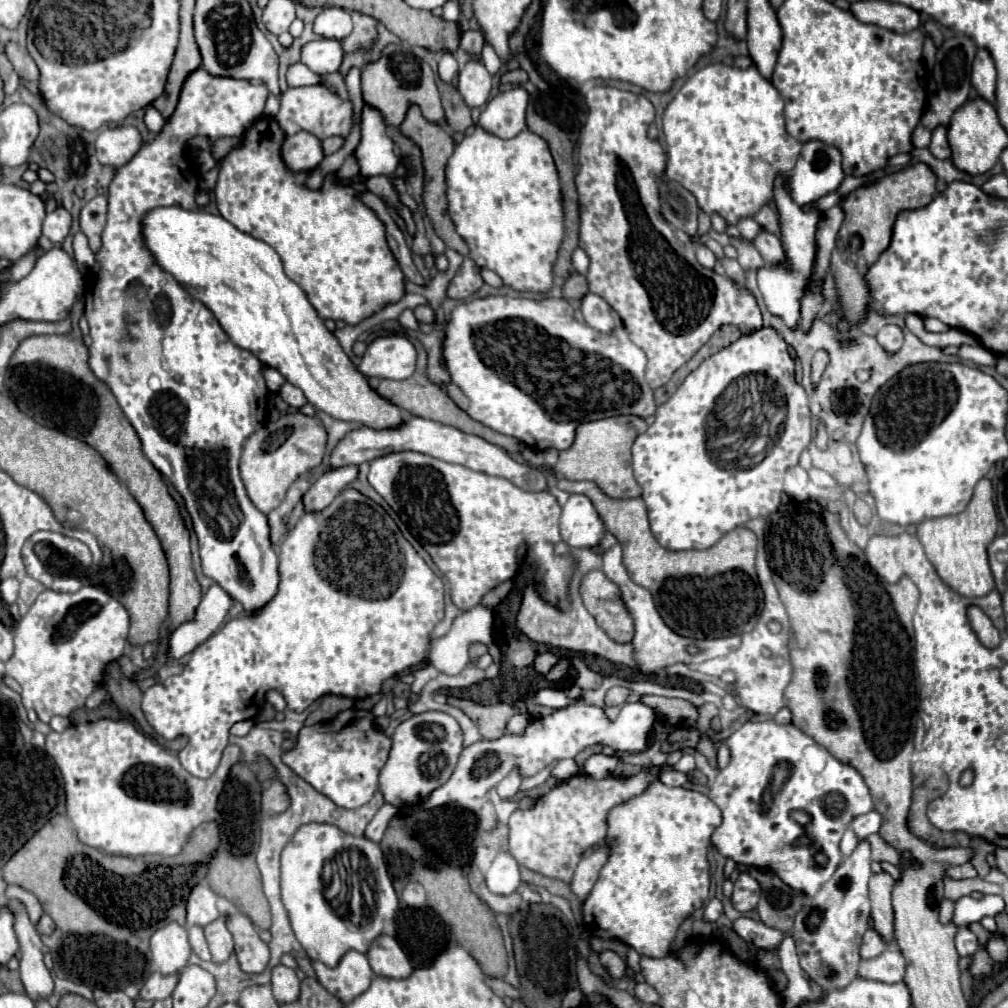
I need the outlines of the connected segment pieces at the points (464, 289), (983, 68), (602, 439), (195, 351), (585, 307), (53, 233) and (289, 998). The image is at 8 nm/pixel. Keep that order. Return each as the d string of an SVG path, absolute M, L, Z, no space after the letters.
M465 258L463 266L459 268L459 272L455 274L455 278L447 288L447 296L453 300L463 300L475 290L479 290L481 286L483 286L483 278L479 274L479 266L471 258Z
M977 50L973 70L971 70L971 84L977 90L977 94L995 106L995 84L997 84L997 72L995 64L985 50Z
M613 416L579 424L573 446L559 452L555 470L559 470L567 480L593 480L611 498L641 496L643 490L631 472L631 444L647 428L649 424L641 416Z
M197 68L195 72L191 72L191 76L187 76L187 80L183 82L181 94L179 94L179 104L177 104L175 112L171 114L171 120L165 122L163 130L155 136L153 142L143 144L141 150L123 168L119 168L115 172L115 178L109 184L109 214L107 214L107 226L103 230L103 246L95 254L97 264L91 270L91 274L87 276L89 278L89 284L87 284L89 288L87 288L87 298L85 298L85 318L89 320L91 340L93 340L93 344L89 346L89 366L91 366L91 370L117 396L123 412L131 420L131 424L133 424L133 428L135 428L135 432L137 432L137 436L141 440L141 448L143 448L145 456L163 474L163 482L171 480L175 484L175 488L179 490L179 494L183 496L183 500L187 504L187 510L191 514L191 520L193 520L193 528L195 528L197 538L199 538L199 554L201 554L205 576L213 578L231 598L239 600L247 612L255 612L255 610L263 608L263 604L269 604L271 598L275 596L277 588L279 588L279 552L281 552L281 548L278 552L273 550L271 538L269 538L267 516L263 512L259 512L255 508L255 504L251 504L251 500L247 496L247 490L243 488L243 480L241 480L241 472L239 472L239 460L241 460L243 442L265 424L267 386L265 386L265 378L261 374L261 362L251 352L235 346L231 342L231 338L223 332L223 328L219 326L219 322L215 320L215 316L207 310L207 306L203 306L199 300L193 300L193 296L181 284L177 284L177 280L169 272L163 272L163 268L157 266L155 258L151 256L151 252L143 244L143 224L139 224L139 220L143 220L143 212L151 212L151 208L161 208L161 206L181 206L181 208L187 208L187 210L193 210L193 212L199 210L199 206L195 202L195 192L199 188L199 176L201 174L197 170L195 160L191 158L191 152L187 148L187 140L193 138L193 136L207 136L211 140L225 138L225 136L243 136L245 130L257 118L261 118L267 96L269 96L269 92L267 92L267 88L263 84L253 84L251 80L235 80L235 78L229 78L229 76L211 76L205 68Z
M587 292L587 296L583 296L583 300L581 300L581 312L583 312L585 322L591 328L595 328L599 332L611 332L613 330L611 308L601 296L595 296L593 292Z
M61 206L53 212L49 212L43 220L43 234L53 244L61 244L65 240L65 236L69 234L69 228L71 228L71 214Z
M283 964L275 966L271 970L271 988L273 996L279 1004L283 1002L293 1002L299 996L299 978L293 968L287 968Z

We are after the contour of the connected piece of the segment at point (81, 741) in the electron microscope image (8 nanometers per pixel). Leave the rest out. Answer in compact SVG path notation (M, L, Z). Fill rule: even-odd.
M101 718L73 724L65 732L51 732L45 748L63 776L65 810L57 816L67 816L79 840L91 848L101 848L107 854L119 856L175 856L181 852L195 826L215 820L217 816L217 808L211 808L211 780L201 780L185 772L175 754L145 736L129 718Z

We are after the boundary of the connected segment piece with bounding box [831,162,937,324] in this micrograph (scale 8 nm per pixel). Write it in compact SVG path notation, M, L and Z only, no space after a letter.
M919 162L915 166L907 166L899 172L887 174L873 184L859 186L857 190L849 192L847 198L841 202L841 208L845 212L845 220L841 224L837 246L833 250L831 264L837 268L833 270L835 284L839 288L843 306L845 306L845 320L851 324L857 324L865 318L867 304L869 304L869 290L865 284L865 272L869 266L879 258L879 254L889 246L891 230L897 214L903 208L921 208L927 206L935 196L935 174L933 170Z

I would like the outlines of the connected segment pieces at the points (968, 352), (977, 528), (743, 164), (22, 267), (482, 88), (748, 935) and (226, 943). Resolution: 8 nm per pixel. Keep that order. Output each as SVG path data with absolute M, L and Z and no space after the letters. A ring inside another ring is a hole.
M961 346L959 348L959 358L961 360L971 360L971 362L981 364L981 366L995 366L997 364L997 356L989 350L985 350L983 346Z
M989 478L979 480L969 506L955 516L925 520L917 526L917 538L941 580L961 596L985 596L995 584L987 560L987 546L997 534L997 512L993 506L993 486Z
M709 64L705 68L701 68L699 72L695 72L687 82L685 86L677 92L677 96L669 102L669 106L665 108L665 114L663 114L663 132L665 132L665 142L667 142L667 178L669 180L675 180L679 184L683 184L695 198L697 198L697 204L701 208L701 212L705 214L719 214L729 226L735 226L741 218L747 218L747 216L755 216L767 202L773 200L773 190L775 190L775 180L777 176L781 176L783 180L789 180L791 174L793 174L793 168L795 168L795 162L799 158L799 152L801 152L801 142L795 140L793 136L787 134L785 130L785 120L783 120L783 98L781 94L775 90L775 86L765 80L759 70L755 66L749 66L745 70L741 68L735 68L735 66L727 66L727 64Z
M29 250L23 258L19 258L13 266L11 266L11 274L13 274L13 280L21 280L23 276L27 276L31 272L35 264L35 250Z
M471 58L457 76L457 88L471 108L483 106L491 92L491 74L487 72L485 64Z
M741 916L733 922L733 930L747 942L753 942L757 948L777 948L779 942L783 940L783 932L779 932L777 928L765 926L763 922L757 922L753 918Z
M221 914L215 922L207 924L207 928L203 930L213 954L213 962L225 962L233 952L233 936L227 930L227 914Z

